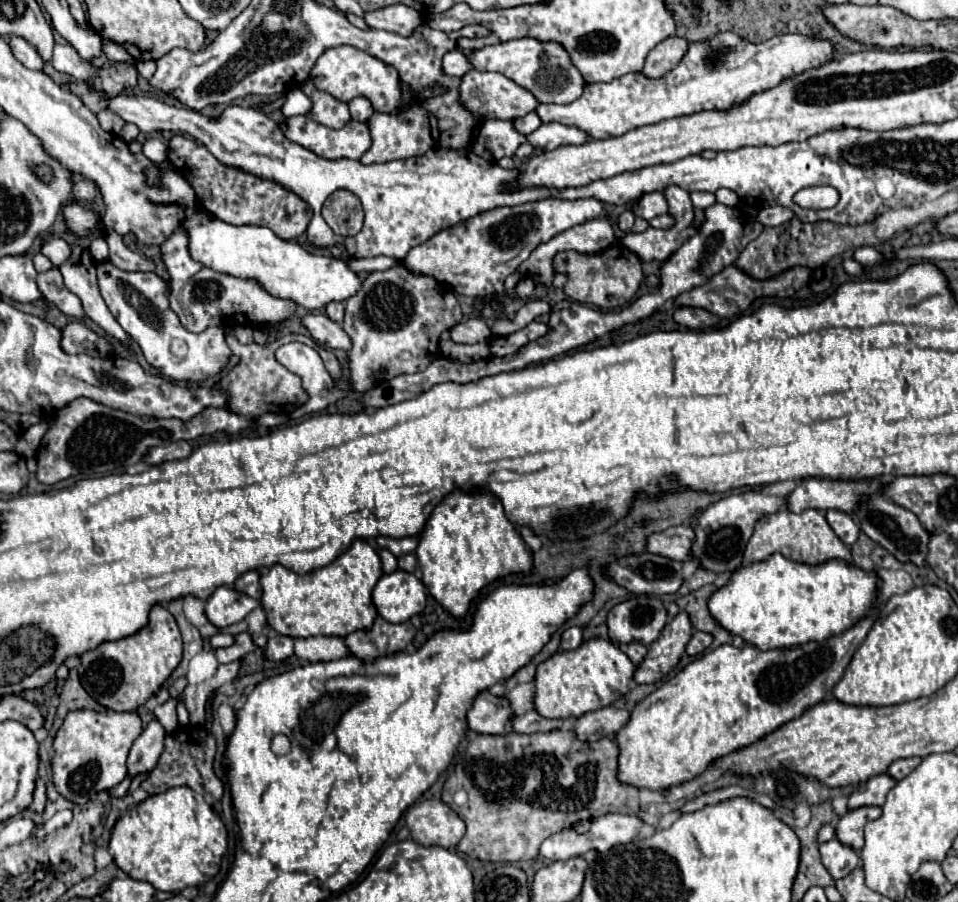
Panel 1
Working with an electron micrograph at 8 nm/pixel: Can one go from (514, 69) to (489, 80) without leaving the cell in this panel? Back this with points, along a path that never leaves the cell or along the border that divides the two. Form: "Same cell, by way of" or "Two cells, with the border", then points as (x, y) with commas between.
Two cells, with the border (474, 68), (479, 71), (496, 71), (506, 75), (509, 79), (513, 79), (515, 83), (521, 85), (521, 87), (529, 89), (540, 103)

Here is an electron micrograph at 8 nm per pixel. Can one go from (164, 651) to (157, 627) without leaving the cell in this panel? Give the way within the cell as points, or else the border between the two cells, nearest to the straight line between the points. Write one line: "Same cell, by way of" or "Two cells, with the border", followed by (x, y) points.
Same cell, by way of (166, 652)

